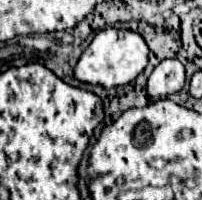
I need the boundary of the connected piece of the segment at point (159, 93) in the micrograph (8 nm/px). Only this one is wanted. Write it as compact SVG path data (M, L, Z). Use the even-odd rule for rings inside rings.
M177 58L163 60L147 80L147 92L153 98L165 98L179 92L185 84L185 68Z

